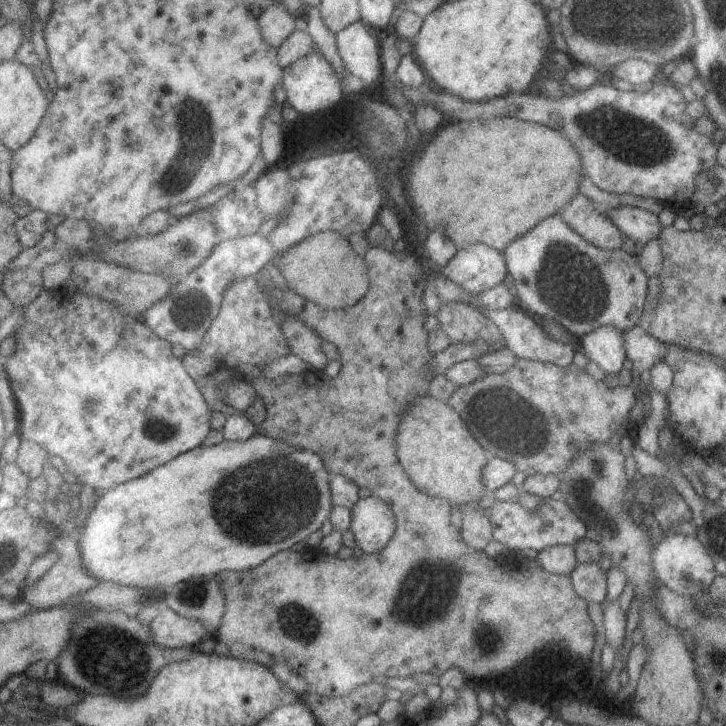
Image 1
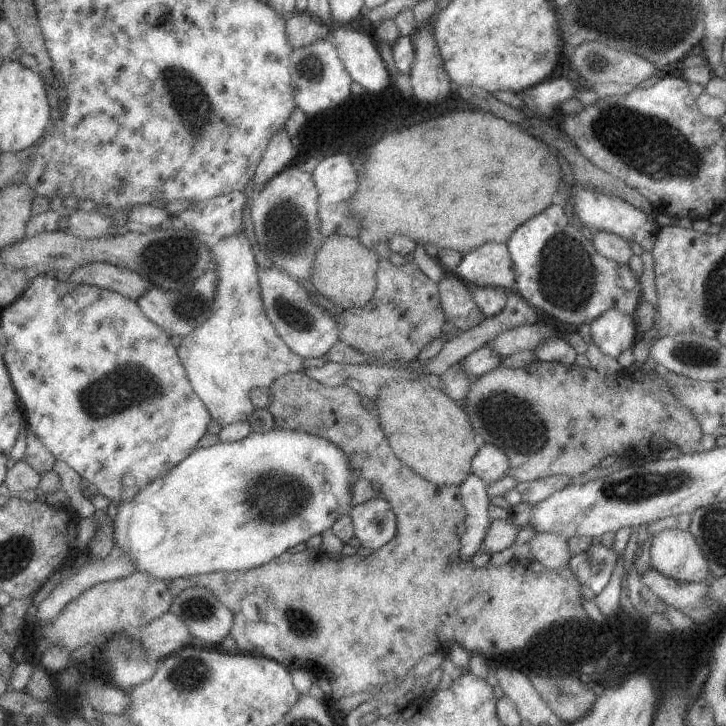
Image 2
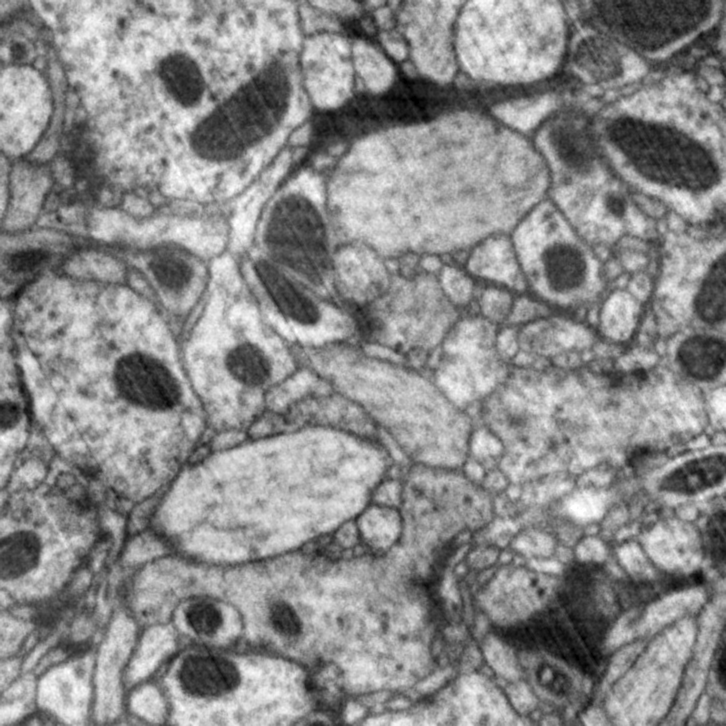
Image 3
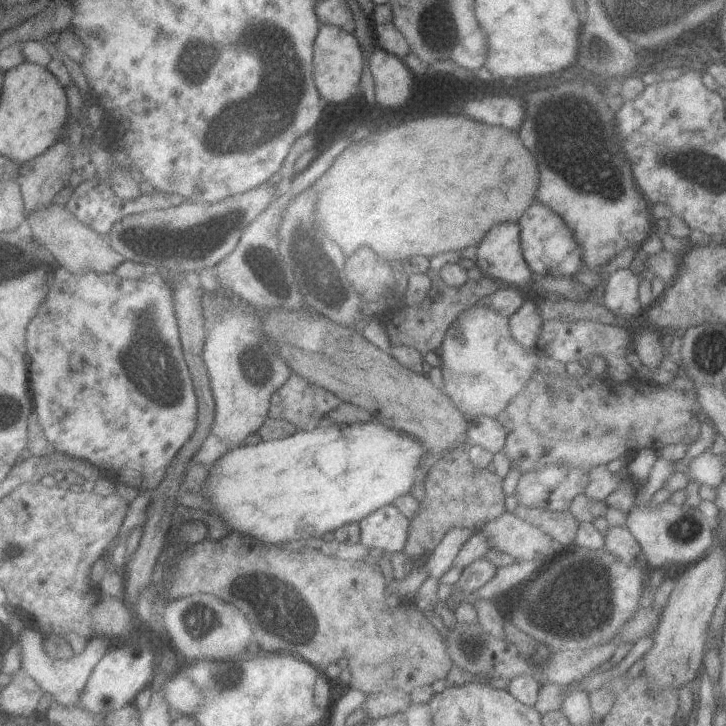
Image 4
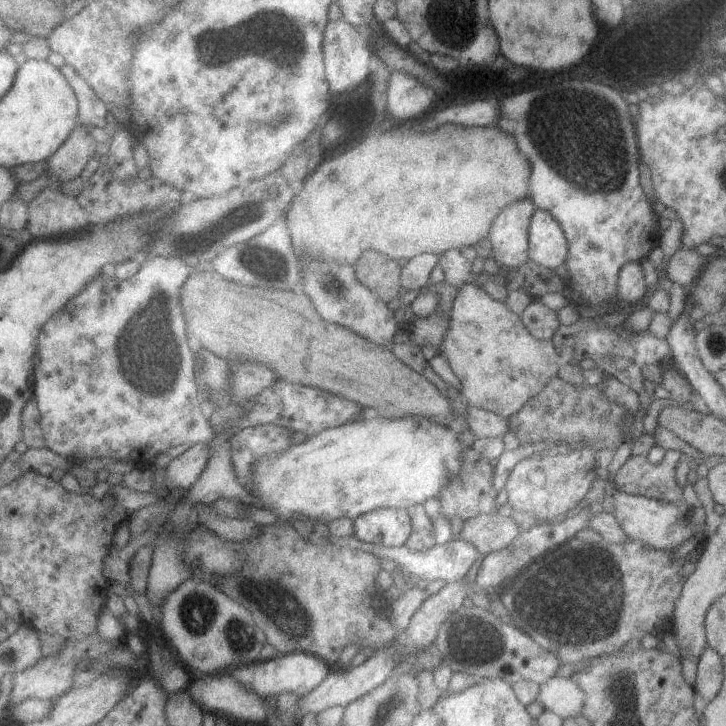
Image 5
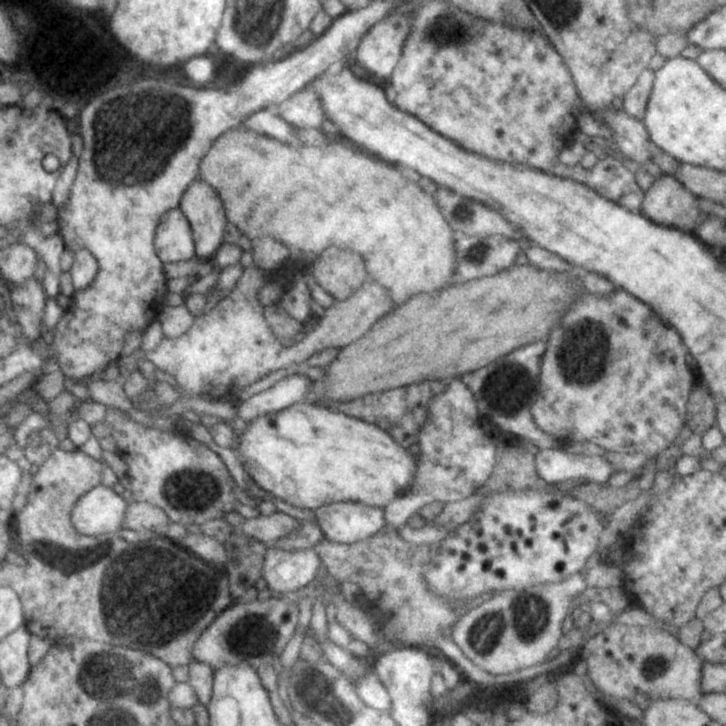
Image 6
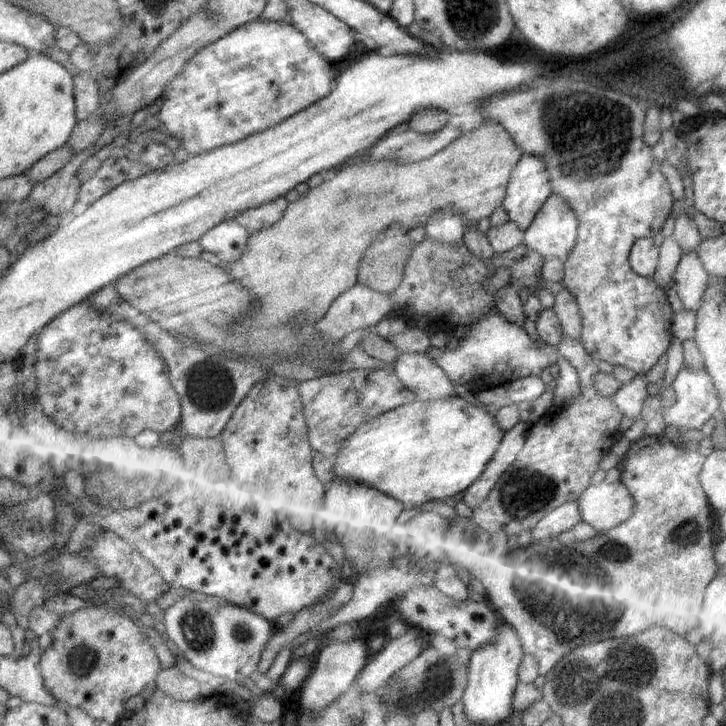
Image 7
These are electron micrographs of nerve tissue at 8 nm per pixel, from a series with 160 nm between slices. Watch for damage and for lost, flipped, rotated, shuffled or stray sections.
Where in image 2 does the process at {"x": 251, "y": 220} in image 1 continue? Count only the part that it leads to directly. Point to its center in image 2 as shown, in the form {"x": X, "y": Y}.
{"x": 220, "y": 218}

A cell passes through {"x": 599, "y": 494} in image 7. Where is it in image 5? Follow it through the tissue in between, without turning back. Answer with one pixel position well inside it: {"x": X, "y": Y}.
{"x": 664, "y": 526}

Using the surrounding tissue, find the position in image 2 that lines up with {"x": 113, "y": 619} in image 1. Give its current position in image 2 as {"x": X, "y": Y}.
{"x": 113, "y": 619}

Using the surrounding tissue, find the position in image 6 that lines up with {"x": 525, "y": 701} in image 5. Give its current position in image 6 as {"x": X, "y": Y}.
{"x": 200, "y": 701}

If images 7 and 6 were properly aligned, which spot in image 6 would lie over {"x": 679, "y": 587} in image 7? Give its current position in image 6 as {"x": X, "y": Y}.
{"x": 40, "y": 587}

